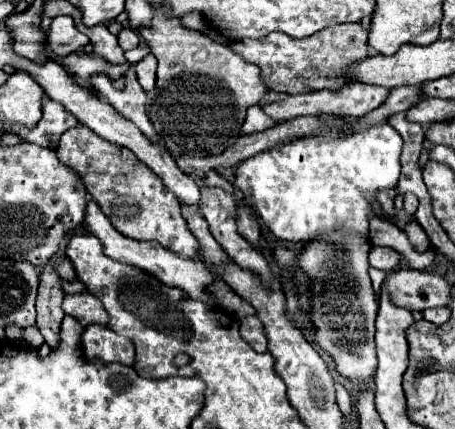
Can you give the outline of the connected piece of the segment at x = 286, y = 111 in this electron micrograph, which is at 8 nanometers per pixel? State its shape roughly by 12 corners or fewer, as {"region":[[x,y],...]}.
{"region":[[345,85],[265,105],[277,123],[299,115],[363,117],[383,105],[379,85]]}

